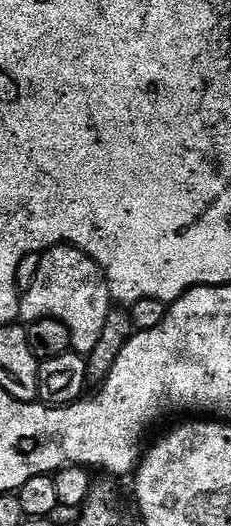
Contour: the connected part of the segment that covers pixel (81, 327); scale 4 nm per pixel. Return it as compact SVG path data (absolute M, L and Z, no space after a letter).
M56 245L53 249L47 250L39 258L40 266L36 269L36 282L29 287L28 290L23 290L22 296L18 301L18 317L21 322L27 323L30 321L37 321L38 319L58 319L62 323L66 323L66 327L70 327L72 332L72 347L75 352L81 355L89 355L98 346L98 341L102 338L103 328L106 327L106 319L110 310L110 294L108 292L108 280L104 278L104 273L98 267L98 263L94 263L94 259L90 259L90 255L86 255L82 250L75 249L73 245Z

